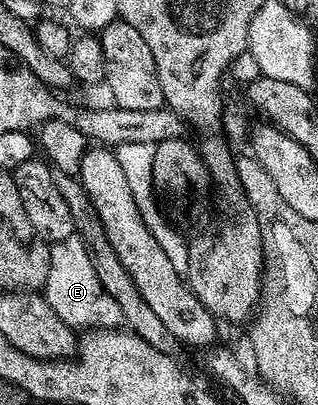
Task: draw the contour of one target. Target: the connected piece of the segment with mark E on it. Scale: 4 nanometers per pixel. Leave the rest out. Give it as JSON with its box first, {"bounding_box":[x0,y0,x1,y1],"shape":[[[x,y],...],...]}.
{"bounding_box":[42,235,123,331],"shape":[[[73,235],[55,242],[50,248],[50,275],[42,290],[44,297],[54,307],[54,315],[77,331],[93,329],[114,329],[123,322],[122,307],[114,301],[110,291],[98,279],[92,257],[84,238]]]}

